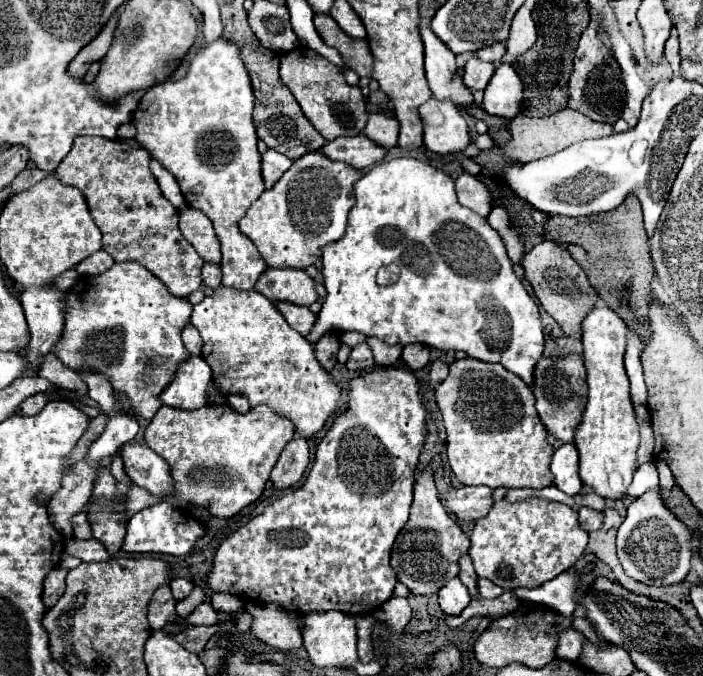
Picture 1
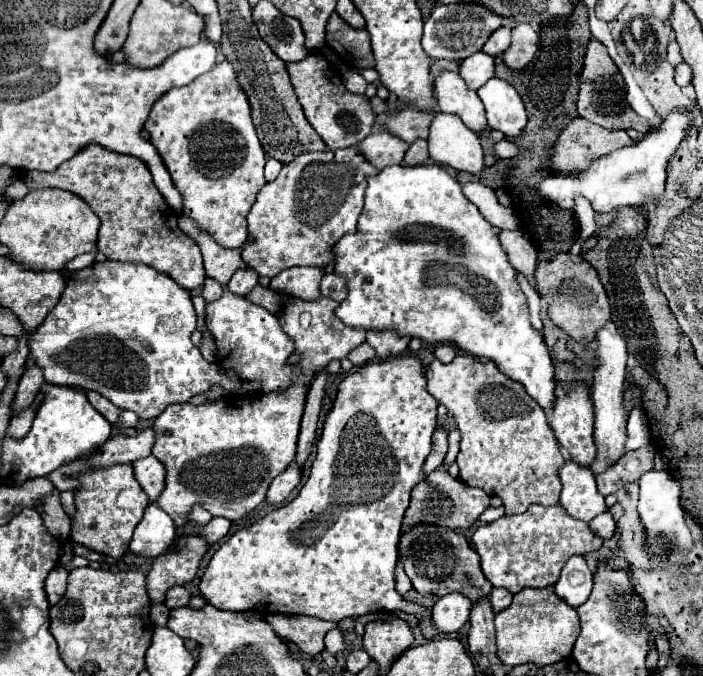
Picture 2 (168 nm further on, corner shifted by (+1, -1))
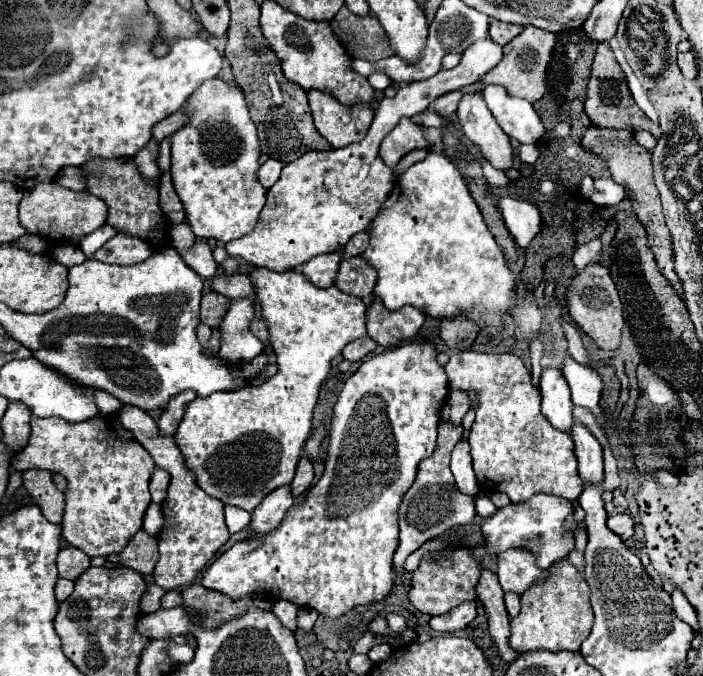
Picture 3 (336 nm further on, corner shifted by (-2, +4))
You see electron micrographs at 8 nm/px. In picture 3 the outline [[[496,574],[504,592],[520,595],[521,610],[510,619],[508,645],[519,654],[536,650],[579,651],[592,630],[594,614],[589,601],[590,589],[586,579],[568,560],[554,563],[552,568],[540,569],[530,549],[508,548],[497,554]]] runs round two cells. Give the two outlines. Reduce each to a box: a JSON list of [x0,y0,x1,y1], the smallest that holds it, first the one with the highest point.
[[496,548,551,594],[508,560,594,654]]

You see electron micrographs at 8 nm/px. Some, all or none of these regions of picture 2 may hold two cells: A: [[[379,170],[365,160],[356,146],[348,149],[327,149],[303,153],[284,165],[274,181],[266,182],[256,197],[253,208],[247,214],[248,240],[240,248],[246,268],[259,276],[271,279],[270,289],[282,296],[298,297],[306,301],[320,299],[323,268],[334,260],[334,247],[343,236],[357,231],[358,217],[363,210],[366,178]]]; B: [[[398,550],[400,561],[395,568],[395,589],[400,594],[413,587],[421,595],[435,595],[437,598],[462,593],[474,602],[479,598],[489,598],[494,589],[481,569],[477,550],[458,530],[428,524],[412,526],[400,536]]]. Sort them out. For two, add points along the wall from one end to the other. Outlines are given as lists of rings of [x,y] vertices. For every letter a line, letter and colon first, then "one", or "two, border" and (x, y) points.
A: two, border (322, 268), (310, 265), (291, 266), (281, 270), (271, 279)
B: two, border (400, 560), (401, 566), (412, 586)

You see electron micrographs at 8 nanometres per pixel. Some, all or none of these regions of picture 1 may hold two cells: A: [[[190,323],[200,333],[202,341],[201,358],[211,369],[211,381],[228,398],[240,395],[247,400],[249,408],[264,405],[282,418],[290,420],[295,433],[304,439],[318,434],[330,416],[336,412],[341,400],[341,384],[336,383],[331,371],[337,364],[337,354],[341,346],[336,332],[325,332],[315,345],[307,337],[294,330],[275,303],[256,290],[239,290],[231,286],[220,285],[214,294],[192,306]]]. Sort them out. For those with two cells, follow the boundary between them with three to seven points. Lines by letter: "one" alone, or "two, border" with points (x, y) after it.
A: two, border (314, 345), (313, 352), (315, 358), (330, 372)

